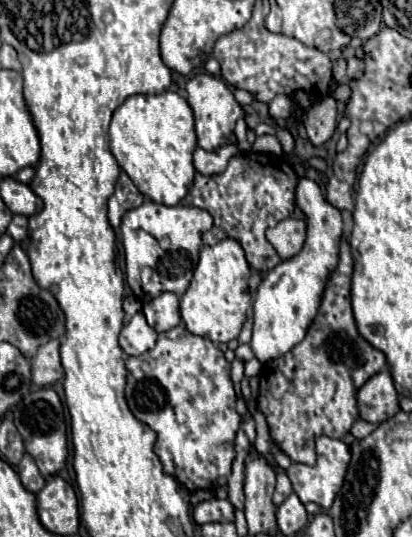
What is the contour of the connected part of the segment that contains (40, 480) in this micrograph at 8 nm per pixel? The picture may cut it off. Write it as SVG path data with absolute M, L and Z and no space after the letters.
M24 453L22 461L18 463L18 473L20 473L22 485L24 485L28 491L32 491L32 493L38 493L38 491L44 487L44 483L46 483L44 477L40 475L40 471L38 471L34 459L32 459L28 453Z

